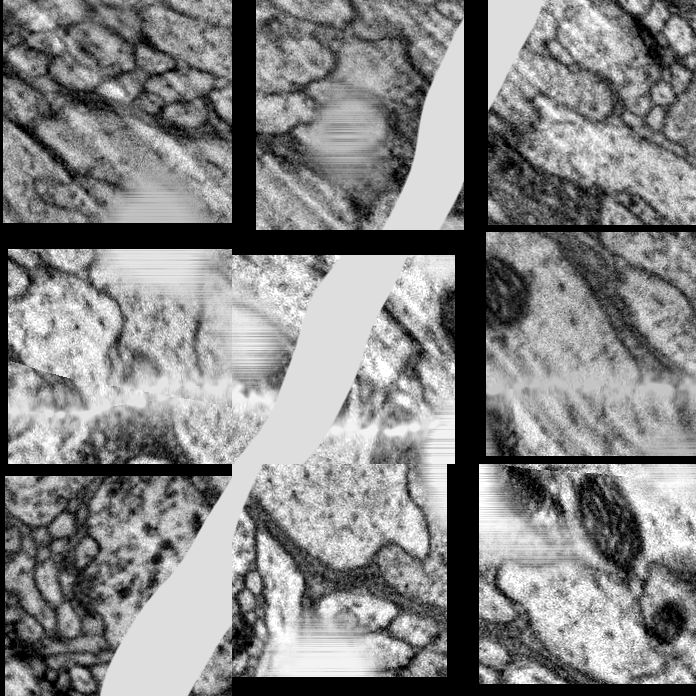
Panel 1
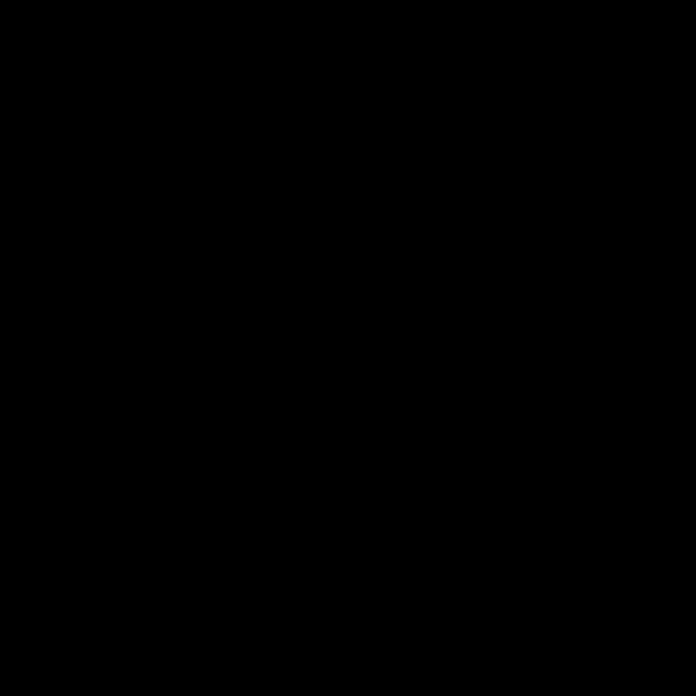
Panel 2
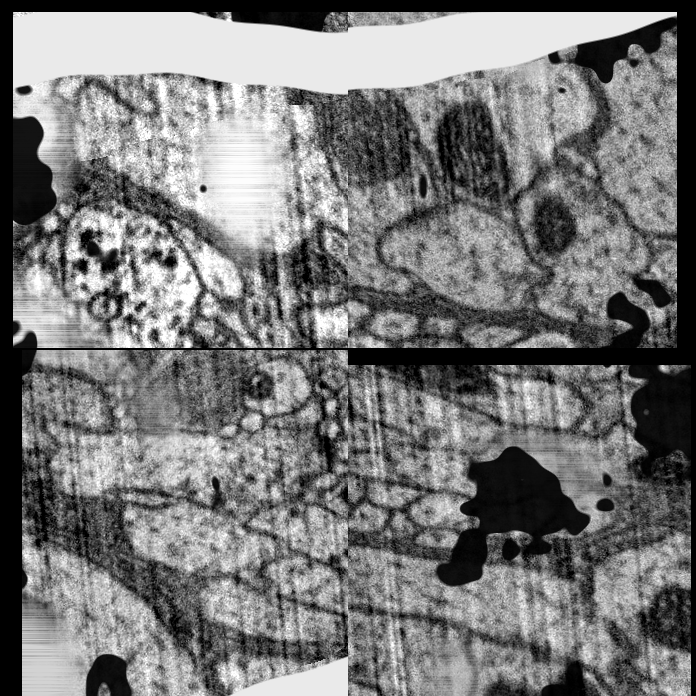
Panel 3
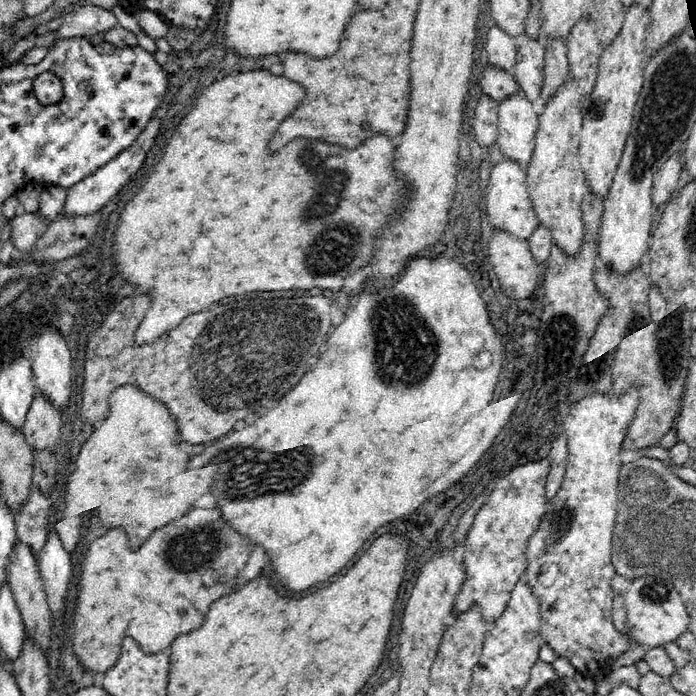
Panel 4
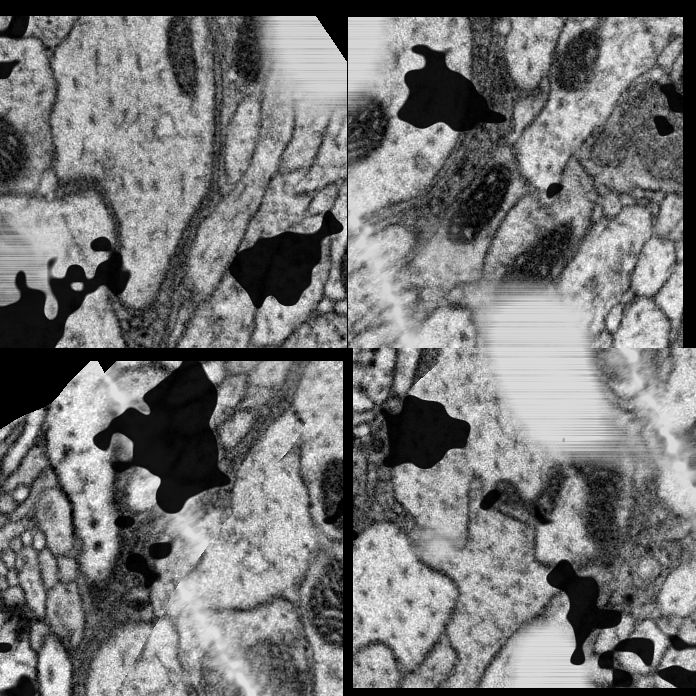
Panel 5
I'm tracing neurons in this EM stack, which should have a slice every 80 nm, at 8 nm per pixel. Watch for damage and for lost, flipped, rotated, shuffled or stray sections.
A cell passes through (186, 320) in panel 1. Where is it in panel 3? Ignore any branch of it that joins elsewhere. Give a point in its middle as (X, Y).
(423, 666)

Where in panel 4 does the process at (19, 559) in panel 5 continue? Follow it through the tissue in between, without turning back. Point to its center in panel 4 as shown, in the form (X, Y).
(27, 230)

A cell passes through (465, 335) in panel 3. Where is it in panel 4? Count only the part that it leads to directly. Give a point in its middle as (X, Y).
(31, 524)

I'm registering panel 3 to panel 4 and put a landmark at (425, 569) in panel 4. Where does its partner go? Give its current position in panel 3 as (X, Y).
(235, 623)

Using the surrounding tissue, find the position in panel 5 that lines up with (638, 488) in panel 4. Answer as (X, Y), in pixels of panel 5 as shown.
(607, 145)

